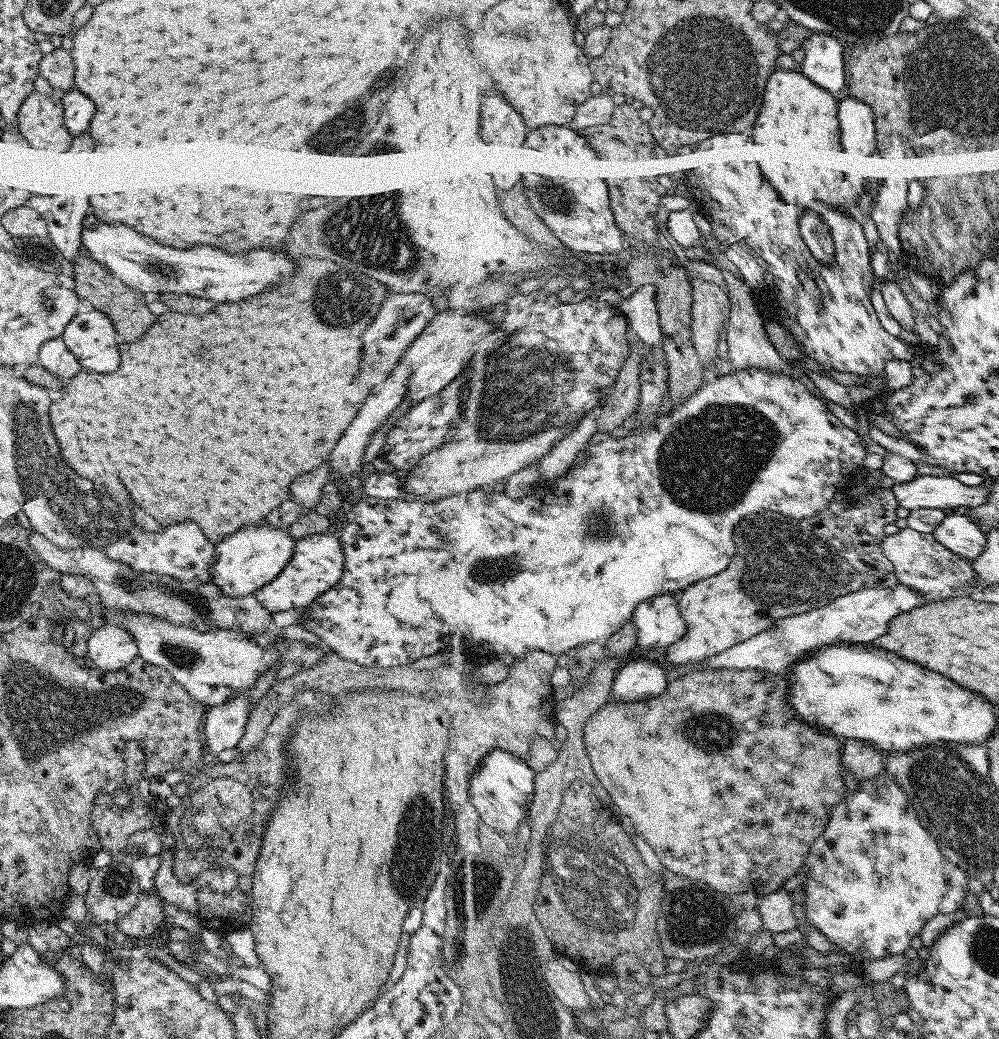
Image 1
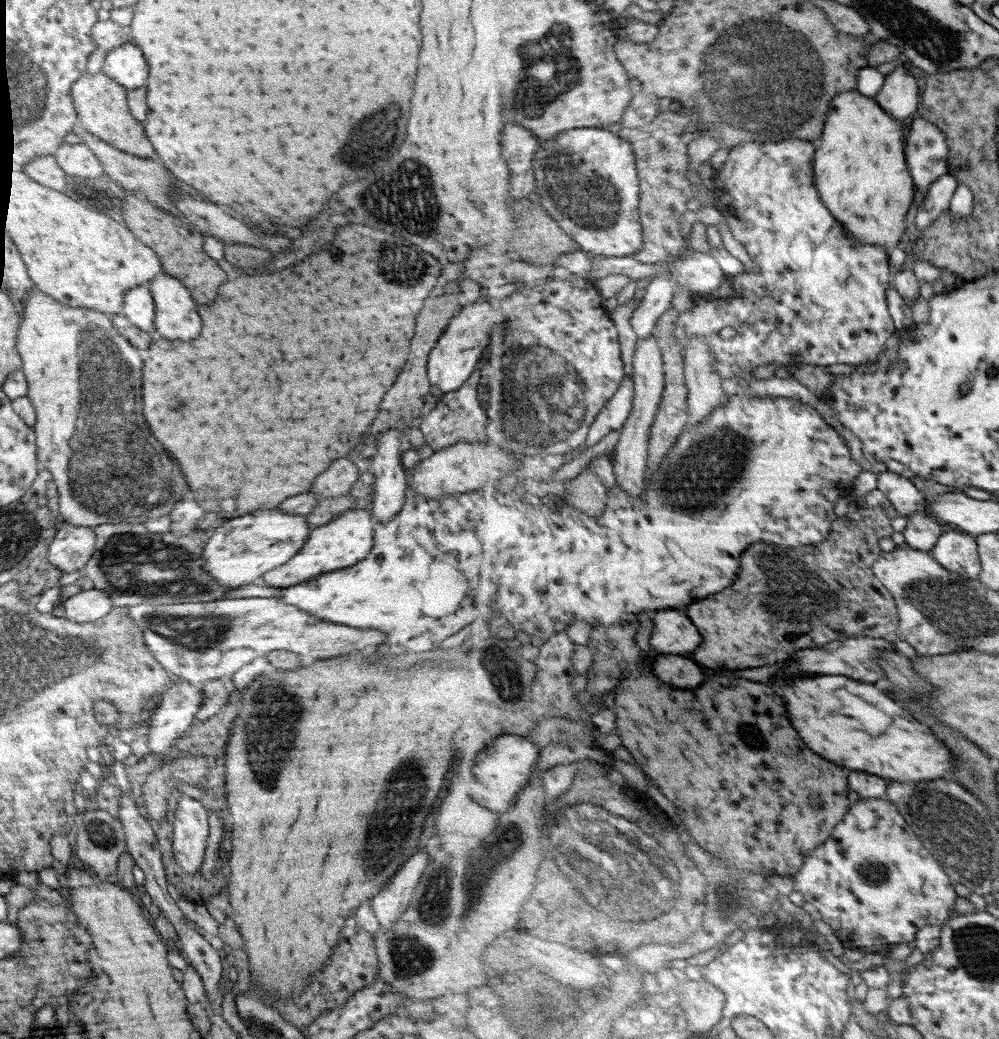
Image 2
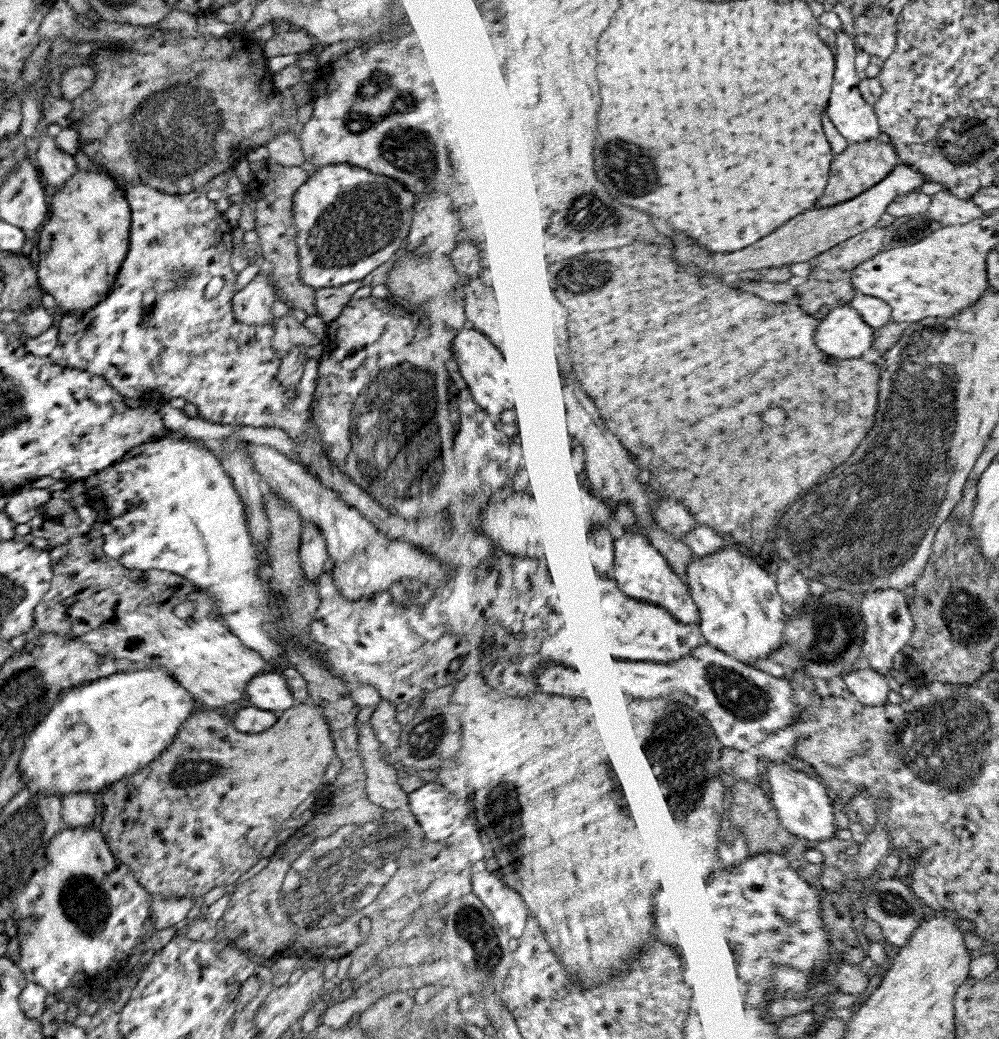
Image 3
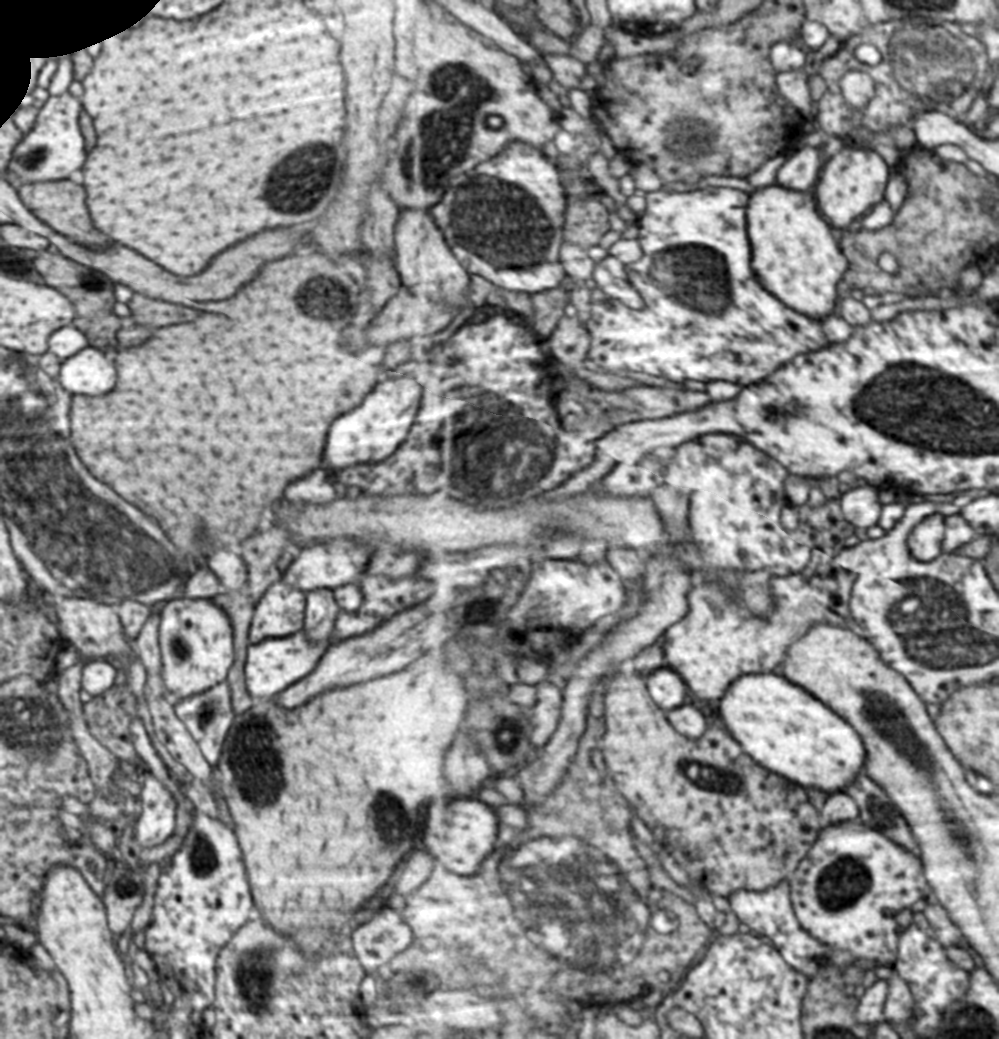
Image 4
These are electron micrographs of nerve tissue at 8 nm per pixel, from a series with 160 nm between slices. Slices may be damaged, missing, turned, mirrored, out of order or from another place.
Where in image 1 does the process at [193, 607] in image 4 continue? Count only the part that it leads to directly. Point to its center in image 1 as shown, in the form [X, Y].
[247, 560]

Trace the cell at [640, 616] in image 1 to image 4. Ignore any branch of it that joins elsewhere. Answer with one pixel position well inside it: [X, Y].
[670, 690]

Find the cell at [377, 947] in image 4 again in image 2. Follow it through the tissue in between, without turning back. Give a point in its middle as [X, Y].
[389, 904]

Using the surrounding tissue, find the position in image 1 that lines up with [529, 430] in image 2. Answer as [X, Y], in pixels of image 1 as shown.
[514, 427]

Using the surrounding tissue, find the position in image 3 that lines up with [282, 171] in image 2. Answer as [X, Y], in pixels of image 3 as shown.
[713, 203]

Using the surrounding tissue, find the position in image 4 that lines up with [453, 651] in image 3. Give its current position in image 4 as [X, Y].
[459, 632]

